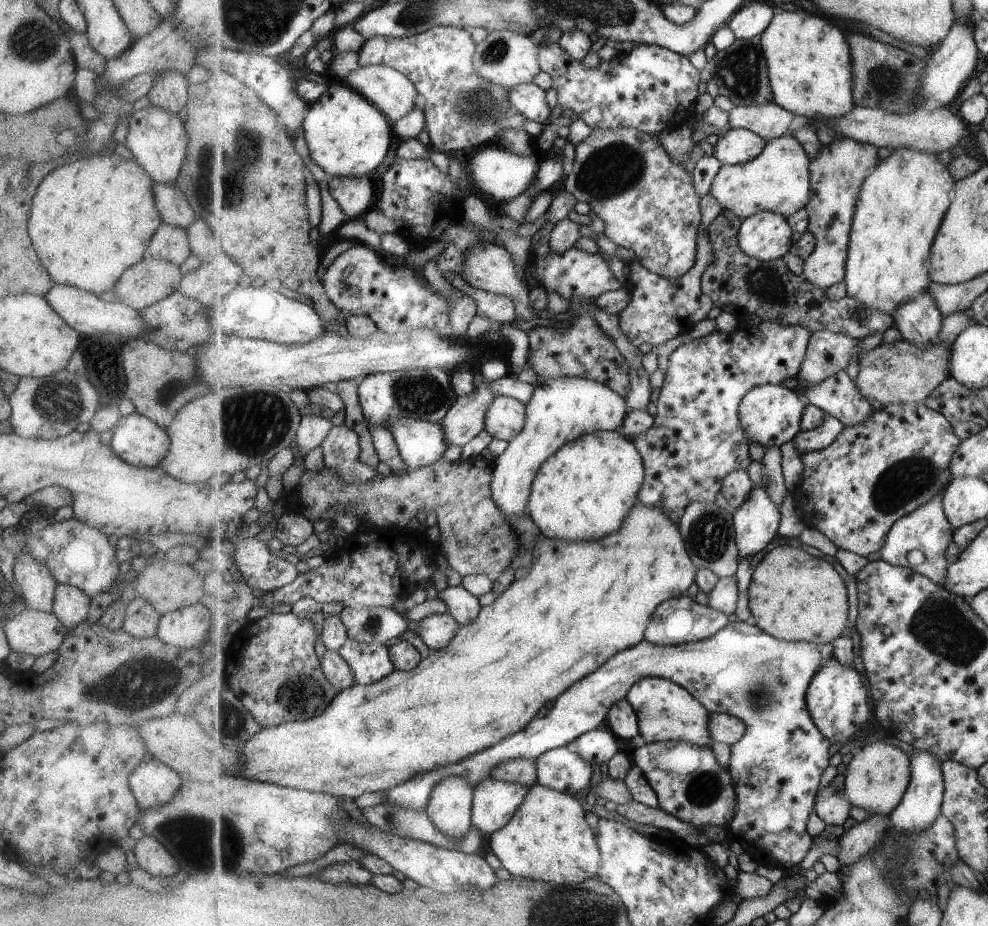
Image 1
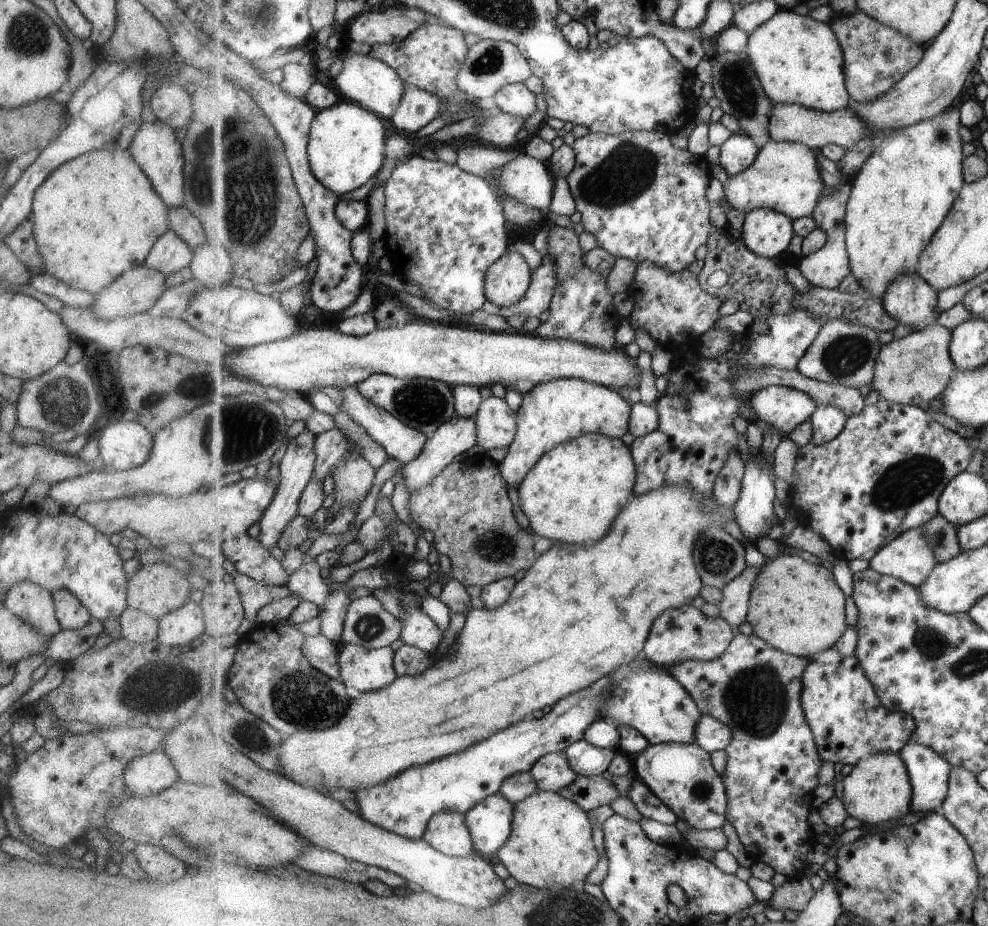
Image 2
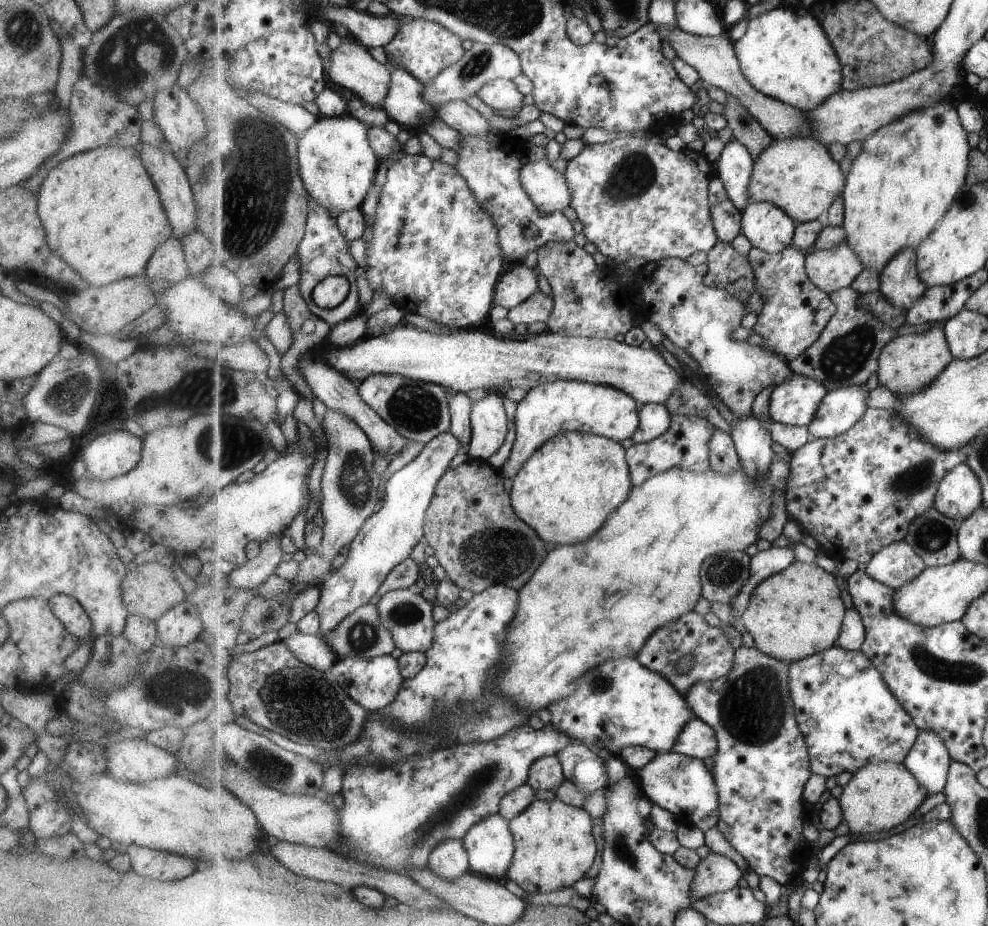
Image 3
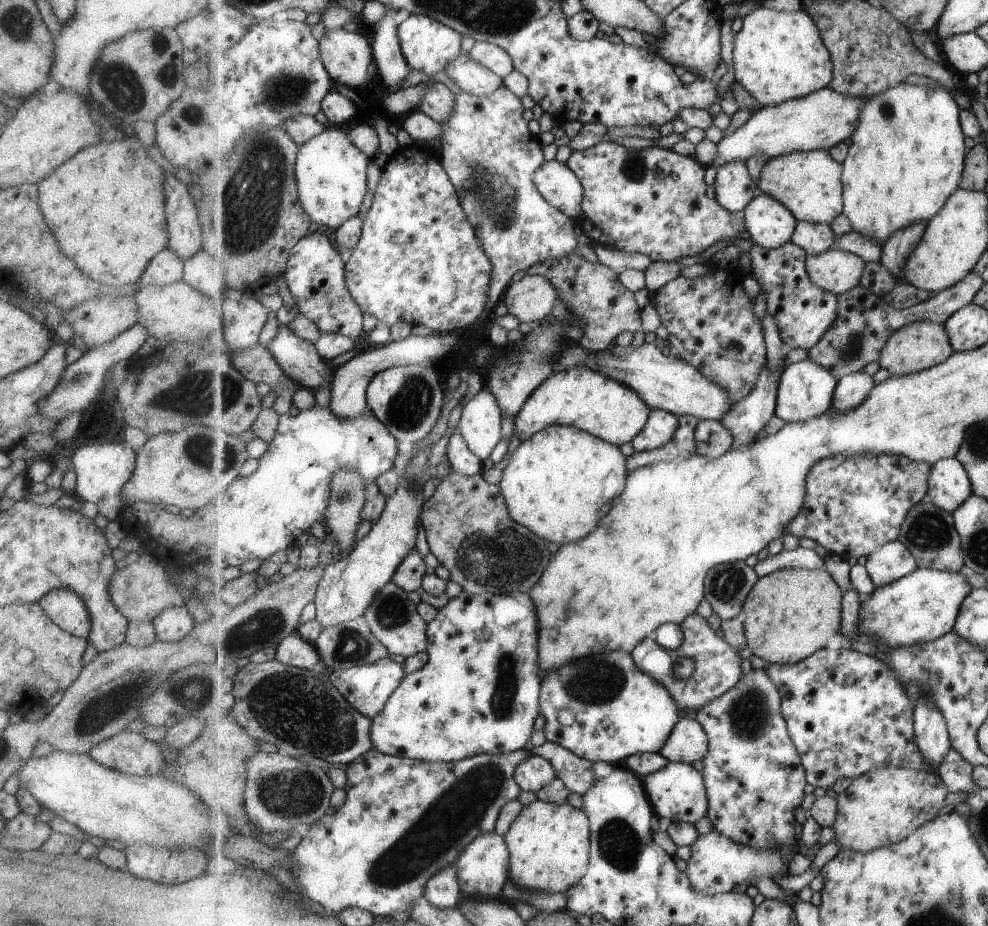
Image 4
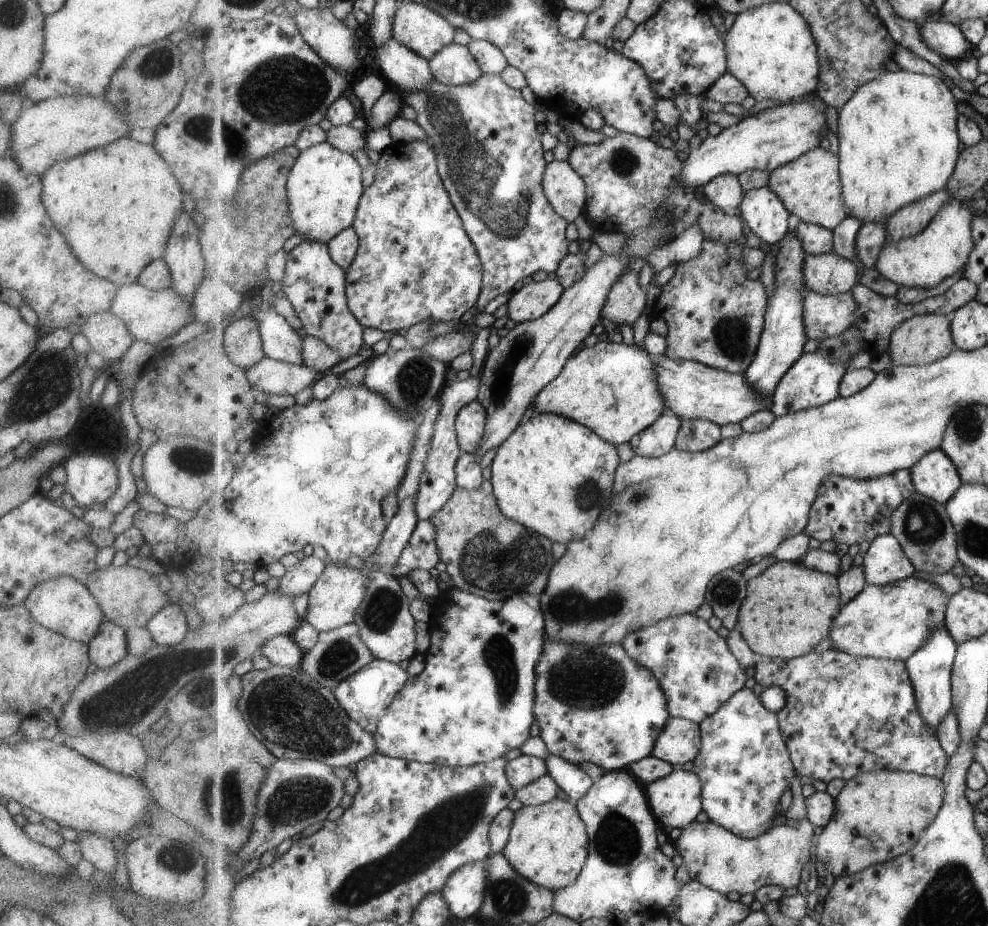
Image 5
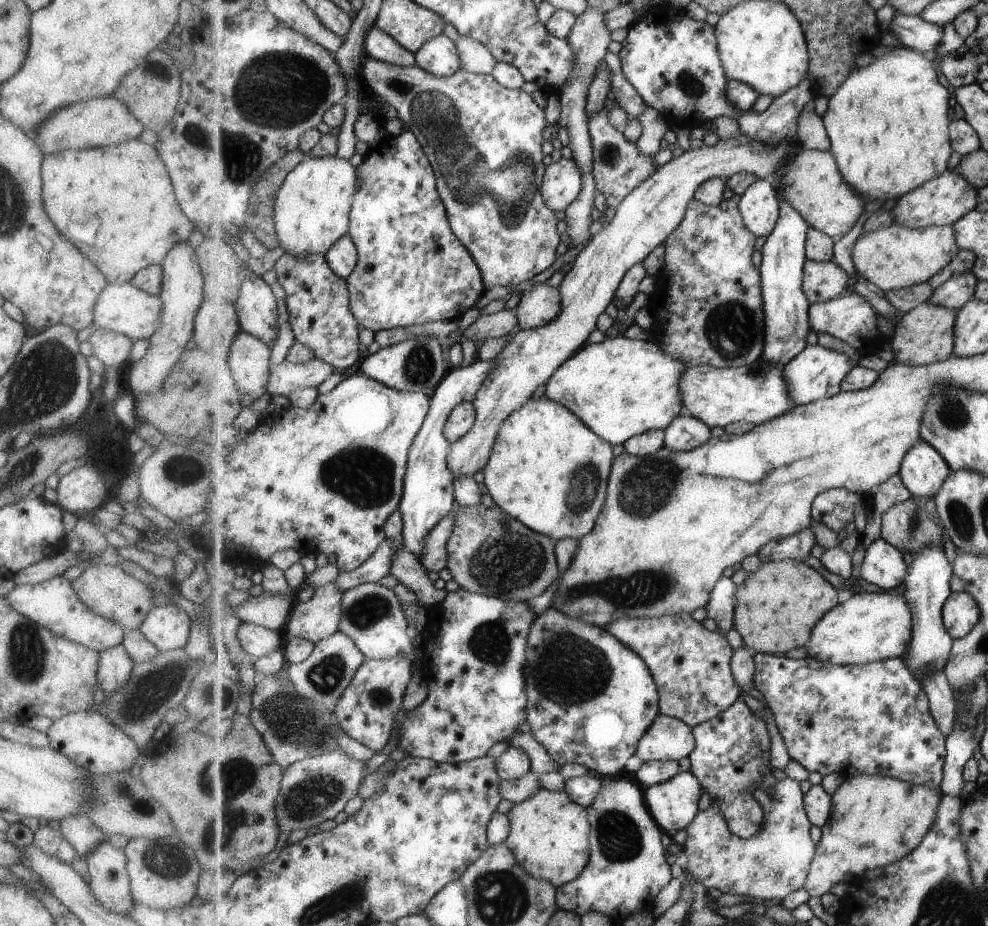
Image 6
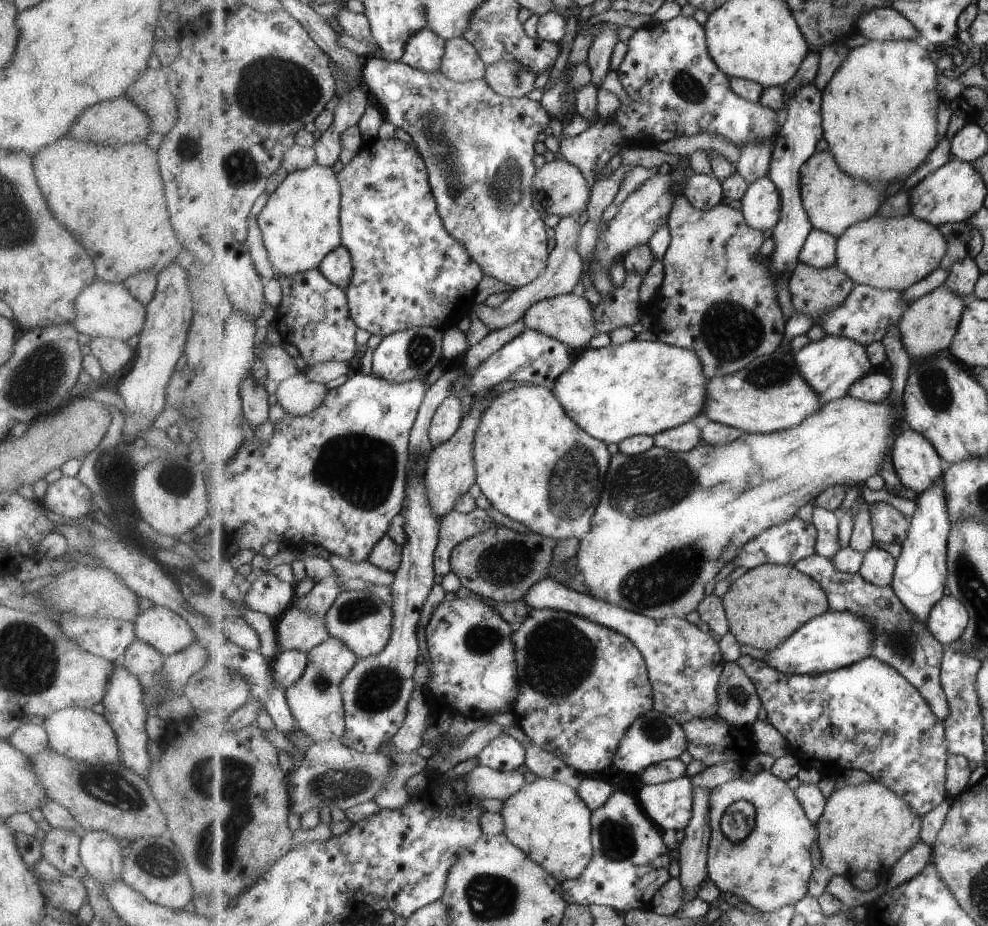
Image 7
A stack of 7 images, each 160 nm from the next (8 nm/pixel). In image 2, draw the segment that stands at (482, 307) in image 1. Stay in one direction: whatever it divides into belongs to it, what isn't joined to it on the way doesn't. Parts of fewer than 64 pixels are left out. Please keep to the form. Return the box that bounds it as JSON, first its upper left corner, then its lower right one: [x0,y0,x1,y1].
[500,252,560,318]

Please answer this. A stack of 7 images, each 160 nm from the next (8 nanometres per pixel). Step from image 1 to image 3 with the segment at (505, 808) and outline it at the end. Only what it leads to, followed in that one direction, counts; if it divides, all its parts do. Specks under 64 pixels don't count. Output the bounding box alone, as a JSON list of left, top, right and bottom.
[464,812,516,881]

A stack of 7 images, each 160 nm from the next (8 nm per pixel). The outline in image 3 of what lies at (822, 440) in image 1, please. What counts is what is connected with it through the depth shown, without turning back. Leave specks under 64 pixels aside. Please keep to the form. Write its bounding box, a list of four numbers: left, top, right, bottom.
[808,386,868,439]

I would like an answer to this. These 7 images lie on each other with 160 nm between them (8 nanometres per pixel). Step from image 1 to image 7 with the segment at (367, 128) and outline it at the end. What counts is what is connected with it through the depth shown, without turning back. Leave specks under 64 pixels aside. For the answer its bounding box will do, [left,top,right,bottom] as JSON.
[258,164,342,278]

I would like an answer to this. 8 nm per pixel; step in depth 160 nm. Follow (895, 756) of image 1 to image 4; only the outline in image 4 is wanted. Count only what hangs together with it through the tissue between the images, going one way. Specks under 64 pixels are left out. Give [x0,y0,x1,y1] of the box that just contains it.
[833,767,949,853]

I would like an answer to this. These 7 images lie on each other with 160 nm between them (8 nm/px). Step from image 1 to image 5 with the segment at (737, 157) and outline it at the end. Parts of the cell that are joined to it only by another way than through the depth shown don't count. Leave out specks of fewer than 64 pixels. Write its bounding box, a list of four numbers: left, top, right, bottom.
[703,173,745,210]

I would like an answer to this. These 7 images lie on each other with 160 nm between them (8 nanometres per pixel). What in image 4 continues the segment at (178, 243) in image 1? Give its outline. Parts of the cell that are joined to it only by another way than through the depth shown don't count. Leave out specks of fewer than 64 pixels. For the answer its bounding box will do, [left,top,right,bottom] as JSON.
[141,249,182,285]

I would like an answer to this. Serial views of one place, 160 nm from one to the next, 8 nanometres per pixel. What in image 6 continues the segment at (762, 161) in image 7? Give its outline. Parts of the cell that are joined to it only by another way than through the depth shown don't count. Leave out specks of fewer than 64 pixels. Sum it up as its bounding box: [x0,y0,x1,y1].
[737,78,814,146]

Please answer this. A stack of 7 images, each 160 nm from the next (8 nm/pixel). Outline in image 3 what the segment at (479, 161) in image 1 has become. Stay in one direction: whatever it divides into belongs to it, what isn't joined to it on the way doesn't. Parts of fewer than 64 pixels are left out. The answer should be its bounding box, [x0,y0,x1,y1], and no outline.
[520,159,574,212]

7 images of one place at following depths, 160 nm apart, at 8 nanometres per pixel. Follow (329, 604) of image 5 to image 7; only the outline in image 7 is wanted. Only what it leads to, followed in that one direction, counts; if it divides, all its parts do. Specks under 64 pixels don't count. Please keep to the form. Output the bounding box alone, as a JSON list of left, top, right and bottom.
[275,607,330,653]

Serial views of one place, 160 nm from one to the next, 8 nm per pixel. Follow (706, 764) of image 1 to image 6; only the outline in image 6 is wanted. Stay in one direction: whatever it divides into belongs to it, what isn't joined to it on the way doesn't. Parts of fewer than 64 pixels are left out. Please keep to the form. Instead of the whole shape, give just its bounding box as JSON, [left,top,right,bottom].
[644,771,703,838]

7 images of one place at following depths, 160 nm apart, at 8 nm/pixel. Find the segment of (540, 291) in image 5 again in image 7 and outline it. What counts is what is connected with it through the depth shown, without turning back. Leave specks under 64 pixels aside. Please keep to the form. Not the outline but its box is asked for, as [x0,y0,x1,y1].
[524,291,599,353]

